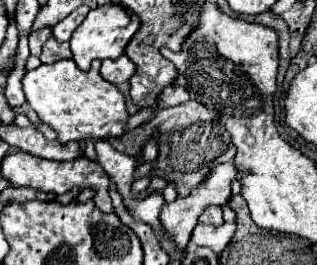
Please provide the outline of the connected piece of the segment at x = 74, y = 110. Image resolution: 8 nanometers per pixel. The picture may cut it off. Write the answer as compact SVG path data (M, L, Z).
M72 60L42 64L40 68L24 74L22 86L28 106L58 134L60 144L86 138L118 138L124 134L124 126L128 122L124 96L114 84L102 80L100 60L94 60L88 72L82 72Z

